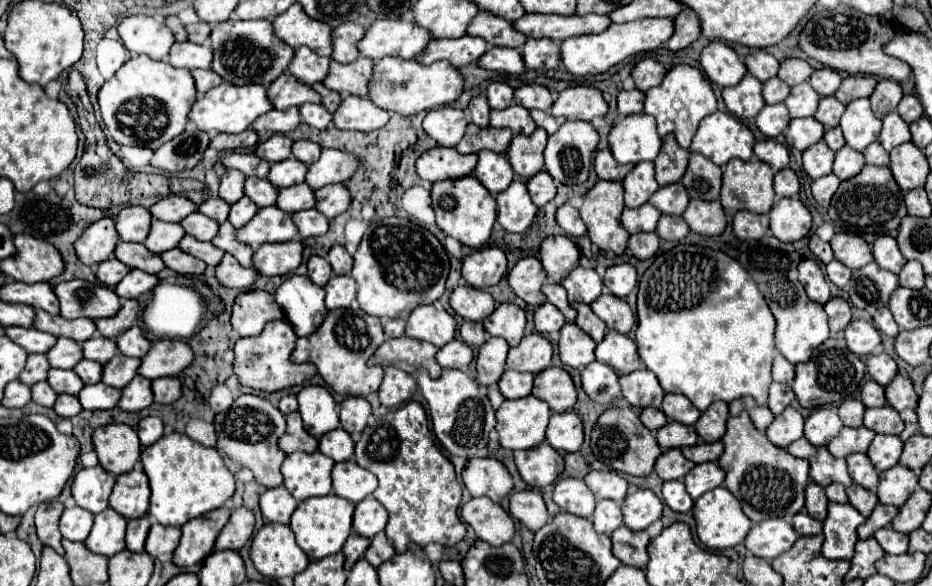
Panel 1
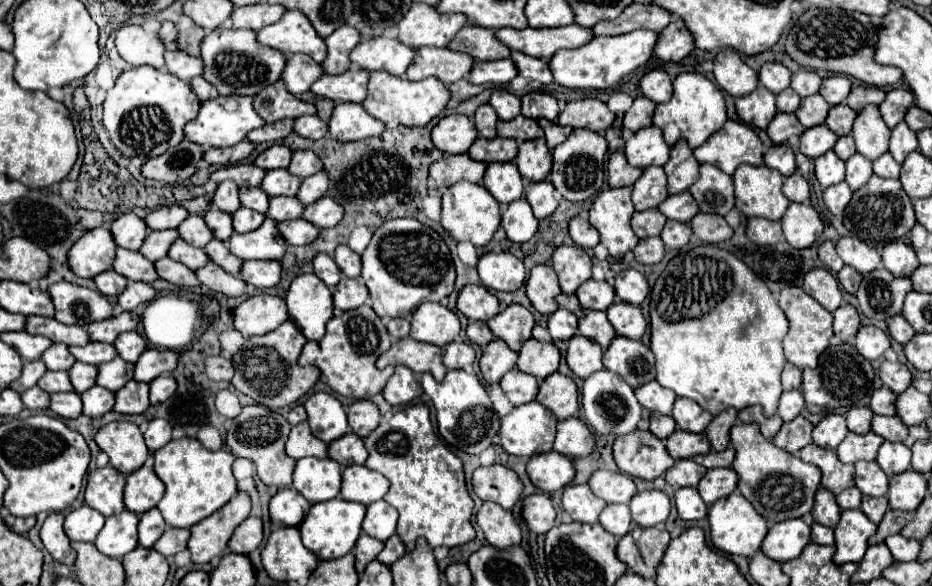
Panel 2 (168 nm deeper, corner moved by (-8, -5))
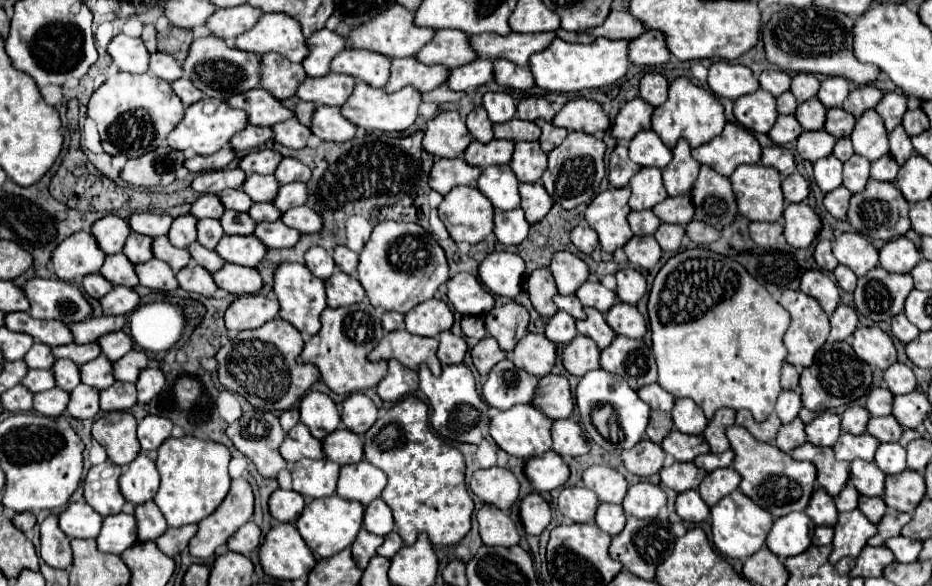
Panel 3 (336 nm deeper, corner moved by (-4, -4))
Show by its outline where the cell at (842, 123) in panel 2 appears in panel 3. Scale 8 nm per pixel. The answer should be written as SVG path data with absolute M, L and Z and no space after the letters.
M832 107L826 113L824 129L838 139L838 137L848 137L852 133L852 129L854 129L854 123L856 123L854 115L846 113L842 107Z

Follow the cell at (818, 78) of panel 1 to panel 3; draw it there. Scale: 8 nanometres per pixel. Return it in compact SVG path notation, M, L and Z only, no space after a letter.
M828 77L826 81L822 81L820 91L818 91L818 99L830 109L830 107L840 107L844 103L844 99L850 93L850 83L848 79L842 77Z

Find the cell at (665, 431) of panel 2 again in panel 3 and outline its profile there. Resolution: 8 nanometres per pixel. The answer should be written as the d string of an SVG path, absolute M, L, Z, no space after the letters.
M652 411L650 413L650 423L646 427L646 435L650 441L654 443L662 443L662 439L674 429L674 423L672 423L672 417L670 413L664 413L664 411Z

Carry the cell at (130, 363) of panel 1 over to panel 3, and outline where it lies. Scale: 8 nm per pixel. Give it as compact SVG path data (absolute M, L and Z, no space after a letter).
M100 355L98 359L86 363L80 367L80 375L82 375L82 383L96 387L96 389L108 389L114 385L114 367L112 361L106 359L106 355Z

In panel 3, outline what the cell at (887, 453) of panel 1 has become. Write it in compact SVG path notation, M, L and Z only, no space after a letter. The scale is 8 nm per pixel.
M880 443L874 461L886 475L902 473L906 469L906 449L900 443Z

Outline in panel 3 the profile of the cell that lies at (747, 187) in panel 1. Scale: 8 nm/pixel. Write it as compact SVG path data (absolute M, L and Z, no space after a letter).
M740 165L730 177L738 213L750 221L780 221L784 211L780 175L774 167Z

